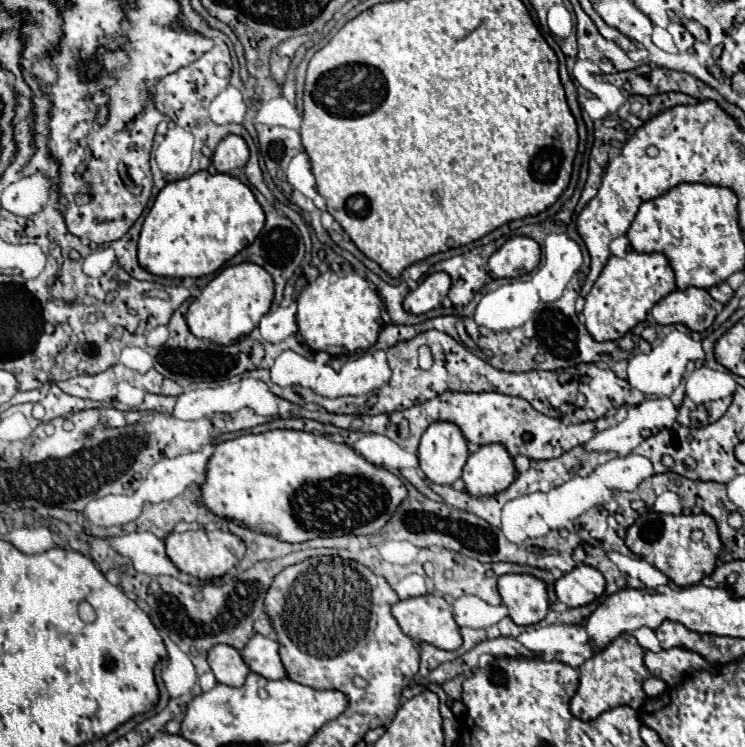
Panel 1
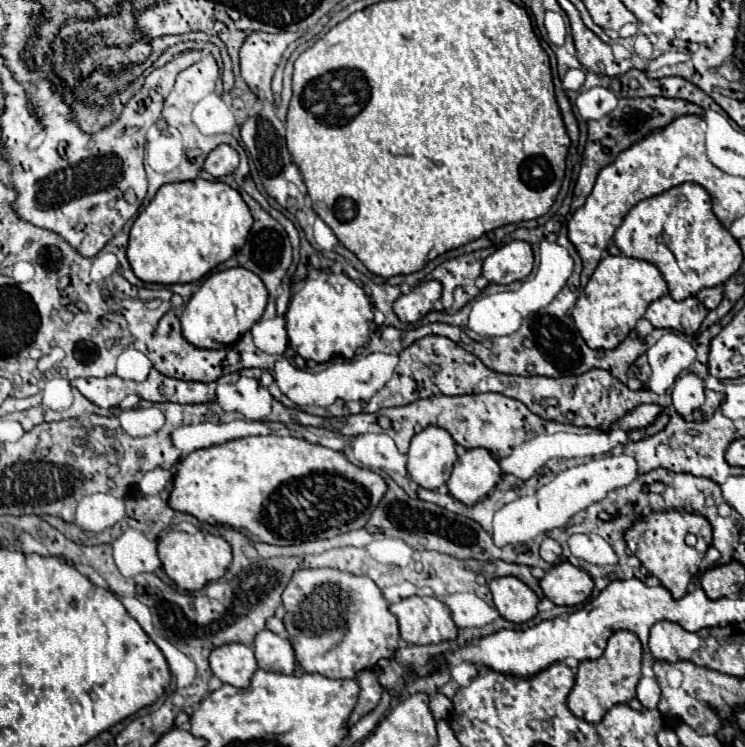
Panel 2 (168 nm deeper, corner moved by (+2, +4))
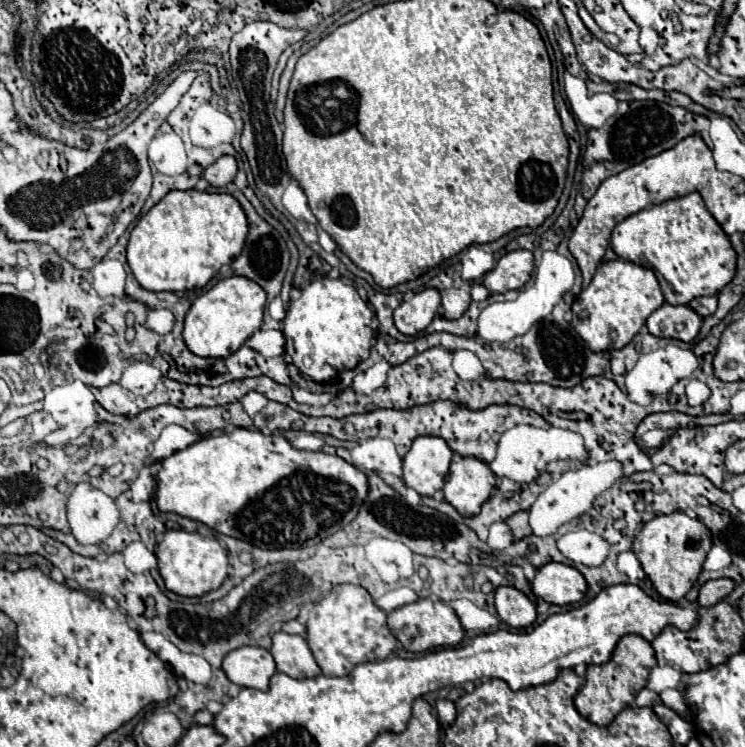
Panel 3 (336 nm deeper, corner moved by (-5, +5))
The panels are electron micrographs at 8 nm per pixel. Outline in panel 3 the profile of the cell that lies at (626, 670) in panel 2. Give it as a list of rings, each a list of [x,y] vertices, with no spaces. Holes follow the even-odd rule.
[[[637,634],[623,636],[609,662],[587,668],[585,684],[575,696],[577,712],[597,726],[609,726],[613,722],[613,718],[635,700],[637,692],[641,688],[645,688],[647,676],[649,676],[649,668],[645,668],[645,666],[655,666],[655,664],[657,664],[655,652],[645,638],[641,638]]]

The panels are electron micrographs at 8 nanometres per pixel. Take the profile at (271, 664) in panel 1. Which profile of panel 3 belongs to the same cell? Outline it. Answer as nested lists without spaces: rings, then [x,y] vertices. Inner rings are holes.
[[[277,632],[277,636],[273,636],[271,654],[277,662],[277,670],[291,678],[303,680],[303,678],[315,678],[321,674],[321,668],[317,666],[307,646],[307,640],[303,636]]]

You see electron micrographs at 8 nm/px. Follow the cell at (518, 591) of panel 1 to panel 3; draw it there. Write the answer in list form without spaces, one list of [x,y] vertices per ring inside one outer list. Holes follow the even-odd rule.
[[[505,586],[495,590],[495,610],[497,616],[513,628],[525,628],[537,618],[535,604],[519,590]]]

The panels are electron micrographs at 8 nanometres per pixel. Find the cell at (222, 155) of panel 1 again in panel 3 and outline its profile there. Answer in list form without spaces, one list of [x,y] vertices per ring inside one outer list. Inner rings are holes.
[[[221,156],[217,162],[213,162],[209,168],[205,168],[203,178],[215,186],[215,188],[223,188],[227,186],[237,174],[237,162],[233,156]]]

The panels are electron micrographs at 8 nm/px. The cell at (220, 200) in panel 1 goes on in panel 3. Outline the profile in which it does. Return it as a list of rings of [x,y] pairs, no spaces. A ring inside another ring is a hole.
[[[173,190],[157,202],[131,230],[127,264],[149,292],[185,292],[203,288],[221,266],[231,264],[243,248],[247,218],[231,194]]]

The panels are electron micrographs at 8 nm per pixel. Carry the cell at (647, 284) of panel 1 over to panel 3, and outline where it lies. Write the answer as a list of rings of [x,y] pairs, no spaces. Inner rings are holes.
[[[611,260],[597,268],[591,284],[575,298],[571,326],[585,340],[591,352],[619,350],[643,328],[653,310],[665,302],[653,270],[627,260]]]

